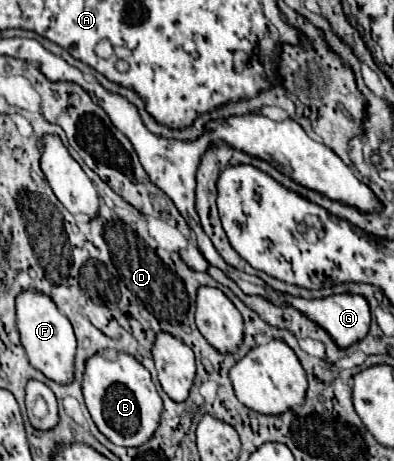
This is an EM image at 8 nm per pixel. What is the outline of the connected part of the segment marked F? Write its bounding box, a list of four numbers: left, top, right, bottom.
[17,292,75,384]

